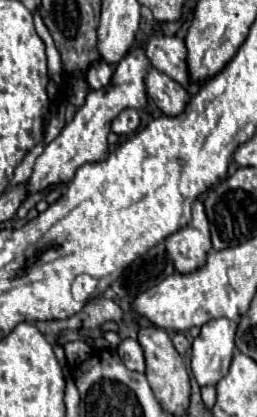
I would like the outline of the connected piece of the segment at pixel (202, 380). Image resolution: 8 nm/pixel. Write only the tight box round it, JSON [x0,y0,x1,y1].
[191,317,237,385]

